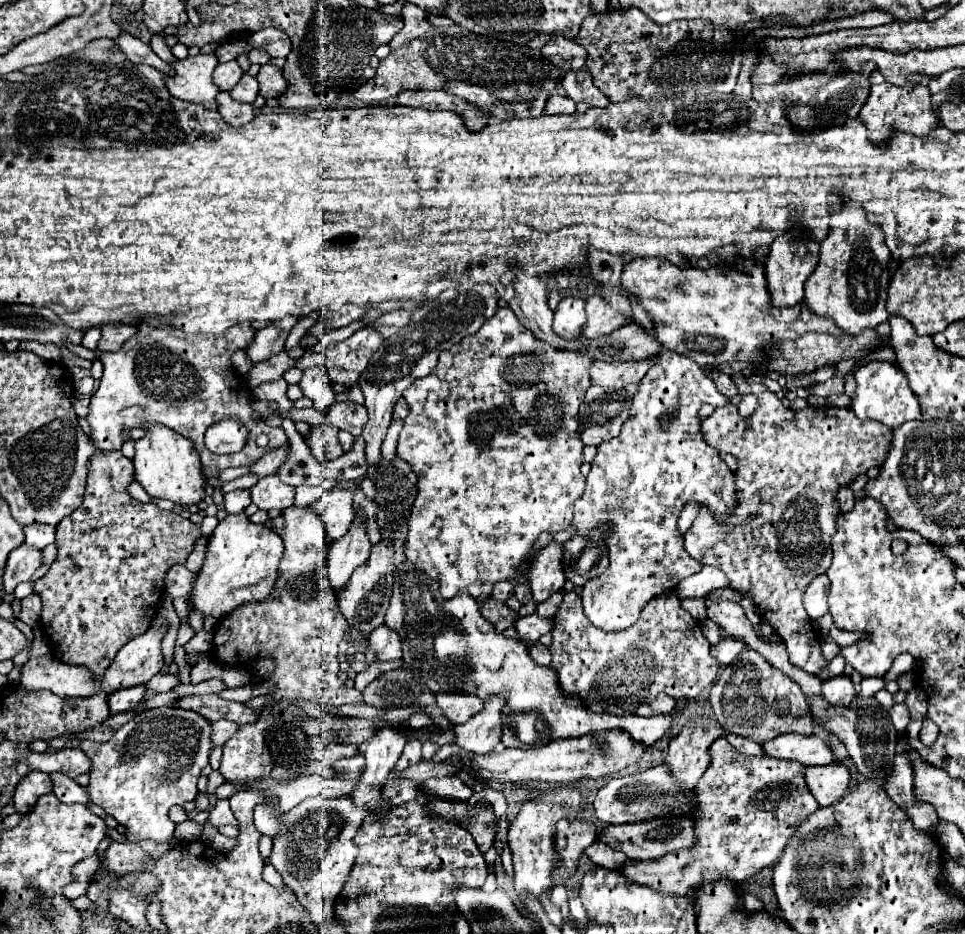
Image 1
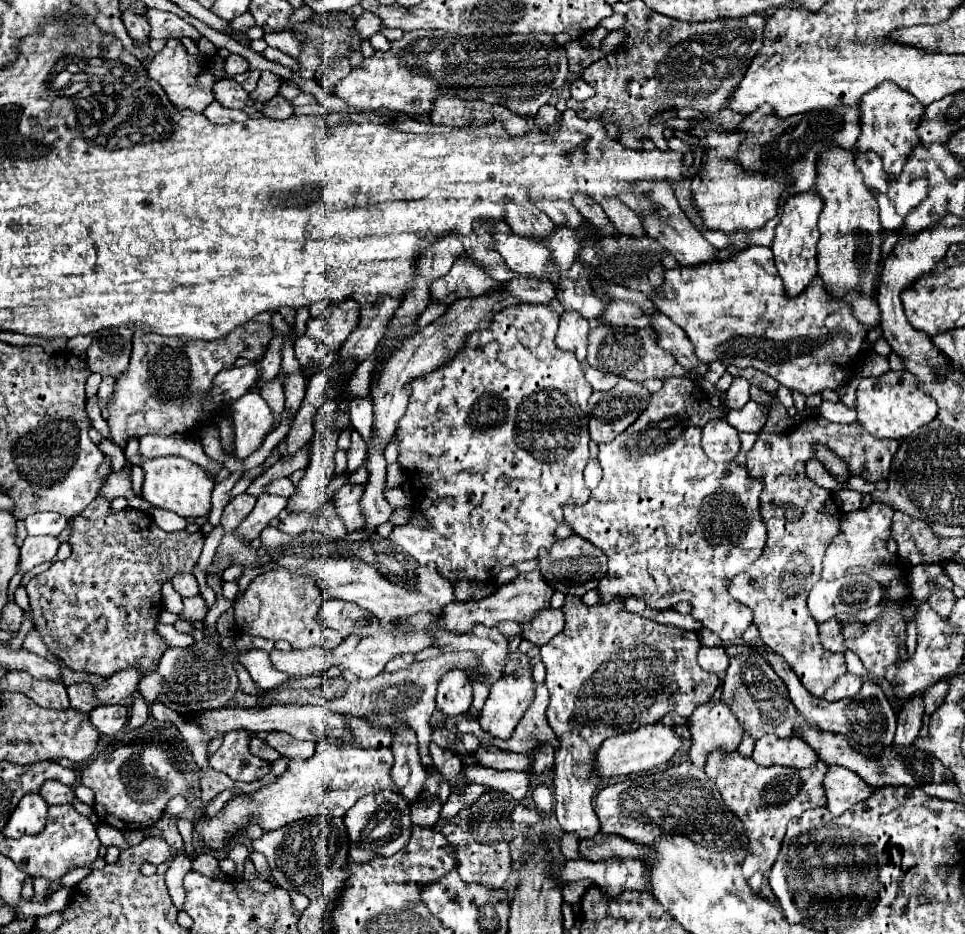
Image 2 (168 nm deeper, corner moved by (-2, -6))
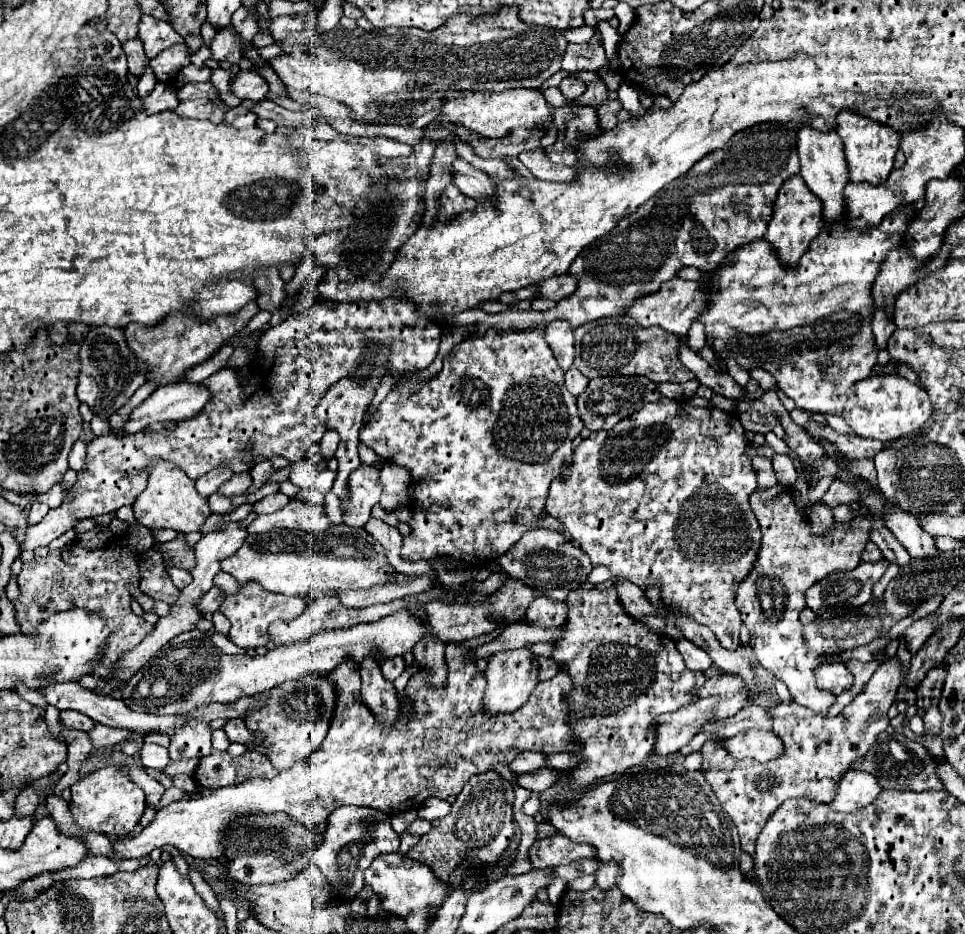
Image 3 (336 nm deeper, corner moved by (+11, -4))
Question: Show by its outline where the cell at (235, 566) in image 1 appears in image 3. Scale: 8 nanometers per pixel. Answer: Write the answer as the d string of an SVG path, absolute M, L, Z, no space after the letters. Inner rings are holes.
M242 472L242 474L234 474L228 482L224 482L224 486L220 486L218 492L230 498L234 494L246 494L250 486L252 486L252 476L248 472Z

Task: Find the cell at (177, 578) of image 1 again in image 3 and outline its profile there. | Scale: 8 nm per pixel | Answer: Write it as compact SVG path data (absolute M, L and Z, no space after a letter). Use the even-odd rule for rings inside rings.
M168 568L168 574L170 574L170 578L172 578L172 582L174 582L174 586L176 586L178 590L182 590L184 586L188 586L188 584L192 582L190 572L186 572L186 570L182 570L182 568Z

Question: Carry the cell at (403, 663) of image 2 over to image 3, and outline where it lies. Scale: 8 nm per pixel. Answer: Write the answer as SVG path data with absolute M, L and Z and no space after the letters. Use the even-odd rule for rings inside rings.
M388 658L382 662L382 674L384 678L388 678L390 682L394 682L406 668L406 662L404 658Z

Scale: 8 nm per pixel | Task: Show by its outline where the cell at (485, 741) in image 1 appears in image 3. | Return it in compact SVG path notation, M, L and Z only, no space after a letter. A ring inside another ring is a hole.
M530 648L506 650L506 652L492 656L492 660L488 662L488 668L486 668L488 688L486 688L484 706L488 712L492 712L492 714L514 712L518 706L522 706L528 700L528 696L532 694L532 690L538 684L538 668L534 666L534 660L536 660L536 656L530 652Z

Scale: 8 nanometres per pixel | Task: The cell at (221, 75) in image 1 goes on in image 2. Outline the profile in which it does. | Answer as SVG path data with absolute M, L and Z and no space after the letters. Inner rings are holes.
M231 54L227 60L225 60L225 74L227 78L235 78L237 74L243 74L249 70L249 64L243 56L237 56L237 54Z

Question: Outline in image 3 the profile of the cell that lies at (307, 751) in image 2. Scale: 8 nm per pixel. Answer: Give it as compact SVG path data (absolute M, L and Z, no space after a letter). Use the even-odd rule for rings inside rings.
M236 718L236 720L228 720L224 724L224 732L228 734L230 742L240 742L240 744L248 744L250 740L250 732L244 728L244 720L242 718Z

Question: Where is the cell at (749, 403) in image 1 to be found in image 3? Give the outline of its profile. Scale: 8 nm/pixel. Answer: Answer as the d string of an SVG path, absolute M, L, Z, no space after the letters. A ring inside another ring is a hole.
M660 398L658 404L646 404L630 420L620 420L612 430L592 432L586 440L582 440L582 444L574 448L572 462L562 468L564 482L560 482L558 486L554 486L552 482L548 498L546 498L546 510L550 516L566 524L572 540L578 542L578 546L590 556L592 566L600 566L600 564L608 566L614 576L626 578L634 582L636 586L640 586L642 590L646 590L648 586L660 586L666 606L678 608L678 612L694 618L698 624L708 626L724 648L736 650L740 646L740 626L742 626L742 620L738 620L738 608L734 604L736 586L740 586L740 582L752 570L756 562L756 554L760 550L760 538L762 538L758 520L748 502L752 490L756 490L756 470L752 468L752 458L748 458L748 446L750 446L750 440L746 438L746 432L736 416L724 414L716 408L694 408L692 404L682 404L678 400ZM702 440L710 442L714 450L702 450Z

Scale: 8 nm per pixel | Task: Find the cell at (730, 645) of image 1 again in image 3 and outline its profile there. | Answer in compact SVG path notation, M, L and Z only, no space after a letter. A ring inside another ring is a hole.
M678 638L676 648L682 654L682 658L690 670L706 672L712 666L712 658L708 656L708 652L700 650L700 646L696 646L694 642L688 642L686 638Z

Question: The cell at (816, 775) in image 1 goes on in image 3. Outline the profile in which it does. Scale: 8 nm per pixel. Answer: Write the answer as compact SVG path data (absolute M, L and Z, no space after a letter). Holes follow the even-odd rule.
M848 770L840 780L836 798L830 802L830 806L836 812L856 812L858 808L864 808L876 800L880 790L882 788L872 774L862 770Z

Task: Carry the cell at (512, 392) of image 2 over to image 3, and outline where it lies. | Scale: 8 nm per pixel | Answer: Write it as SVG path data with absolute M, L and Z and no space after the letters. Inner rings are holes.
M488 330L484 338L454 348L438 378L426 382L418 392L400 398L400 392L392 390L370 424L360 430L360 444L372 448L386 462L406 466L412 474L414 510L408 522L412 532L404 538L400 556L410 562L448 556L482 566L508 552L532 528L563 532L564 524L546 512L542 517L542 510L548 488L552 480L560 478L562 464L574 450L572 440L582 428L576 398L564 388L564 372L542 332Z

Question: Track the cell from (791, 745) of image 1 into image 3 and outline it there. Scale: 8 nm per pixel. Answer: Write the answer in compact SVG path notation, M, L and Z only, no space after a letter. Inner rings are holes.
M744 730L732 738L726 738L726 748L736 760L752 758L758 762L768 762L780 756L782 740L768 730Z

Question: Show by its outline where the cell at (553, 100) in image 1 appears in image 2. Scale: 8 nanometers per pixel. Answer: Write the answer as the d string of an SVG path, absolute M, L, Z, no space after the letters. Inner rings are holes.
M543 106L539 112L537 112L537 116L535 116L535 124L537 126L551 126L551 124L555 124L555 120L557 120L557 116L561 116L561 112L555 108L555 106Z

